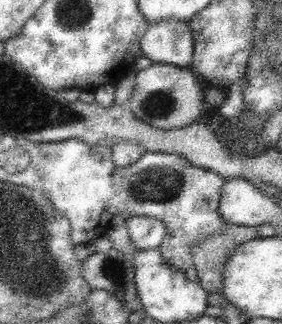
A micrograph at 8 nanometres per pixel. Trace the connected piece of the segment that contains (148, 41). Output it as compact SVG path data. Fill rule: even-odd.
M160 20L158 24L150 24L148 30L140 37L141 52L153 63L173 64L179 67L190 66L194 52L194 35L189 22L178 20Z

